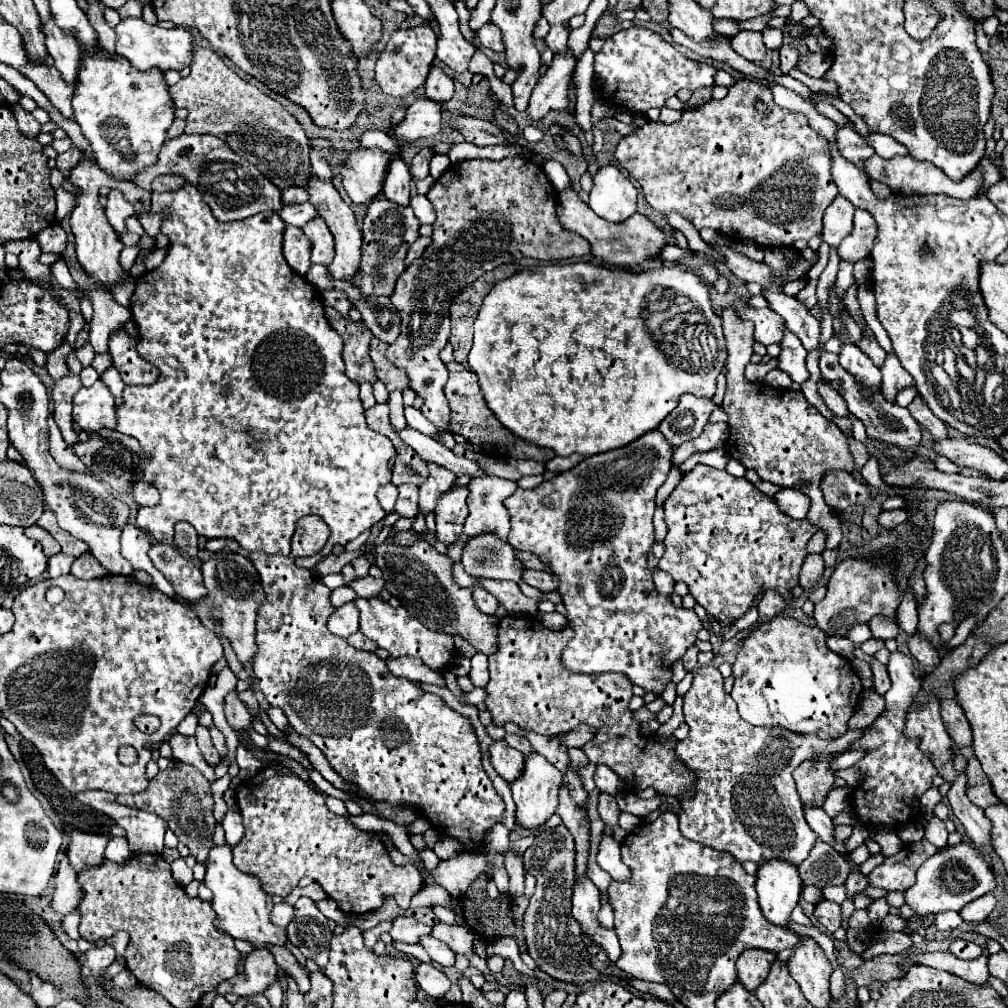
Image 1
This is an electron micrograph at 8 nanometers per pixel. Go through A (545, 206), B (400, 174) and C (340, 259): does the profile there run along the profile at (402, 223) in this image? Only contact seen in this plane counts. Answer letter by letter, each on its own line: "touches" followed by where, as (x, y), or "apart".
A: touches (396, 281)
B: touches (394, 202)
C: touches (360, 252)

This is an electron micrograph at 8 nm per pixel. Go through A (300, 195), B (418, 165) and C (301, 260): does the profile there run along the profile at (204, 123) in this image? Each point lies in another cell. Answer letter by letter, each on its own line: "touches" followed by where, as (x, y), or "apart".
A: touches (293, 185)
B: apart
C: apart

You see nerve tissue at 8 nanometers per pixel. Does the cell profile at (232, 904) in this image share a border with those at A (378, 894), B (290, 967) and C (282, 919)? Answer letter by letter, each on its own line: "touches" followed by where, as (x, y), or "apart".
A: touches (249, 874)
B: touches (275, 946)
C: touches (272, 922)

